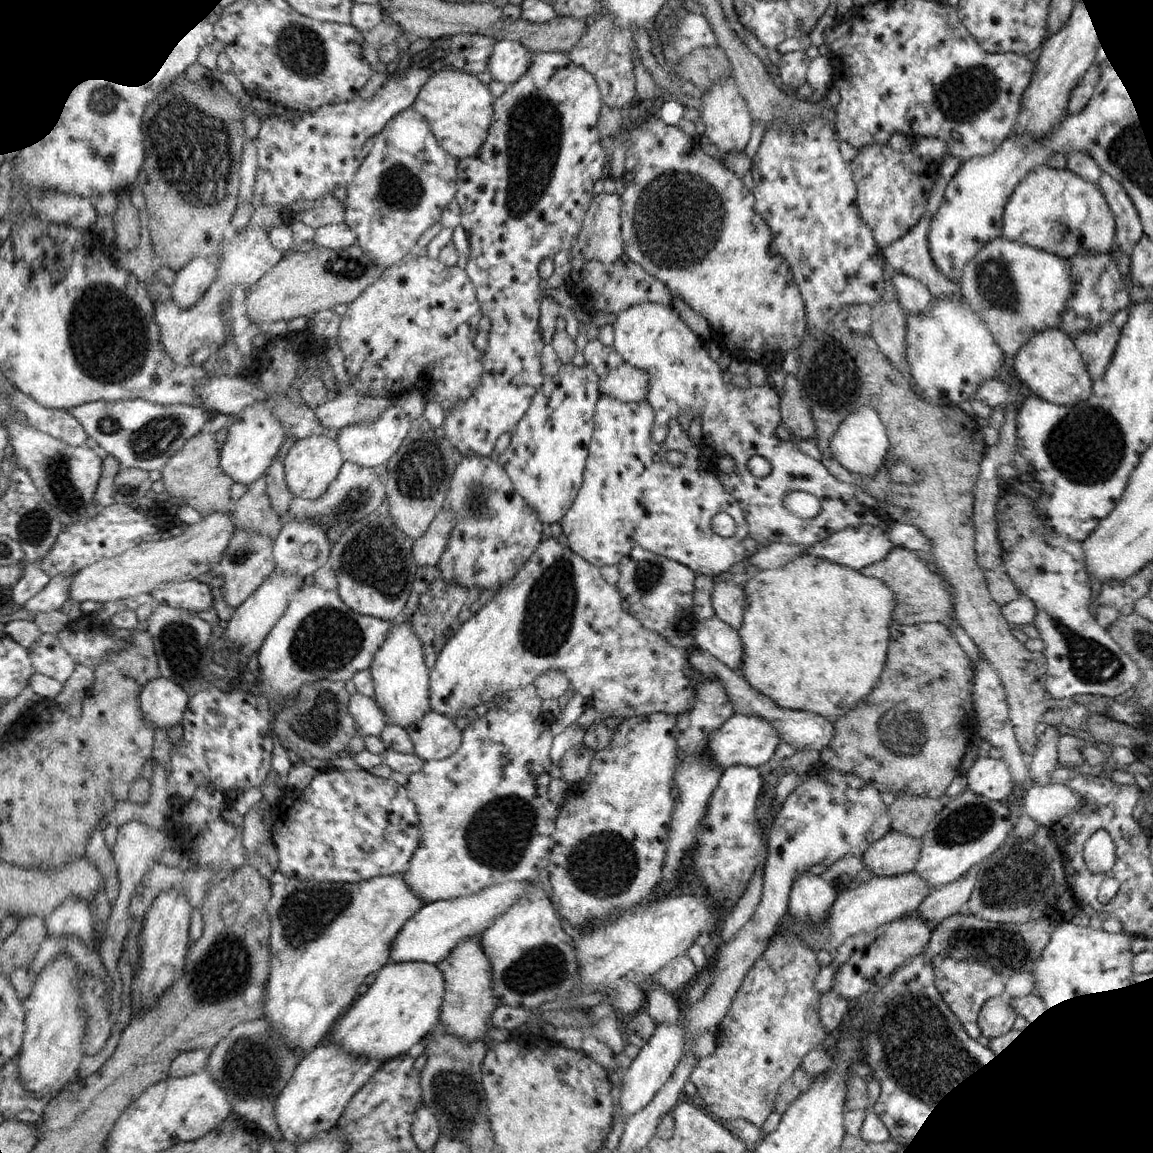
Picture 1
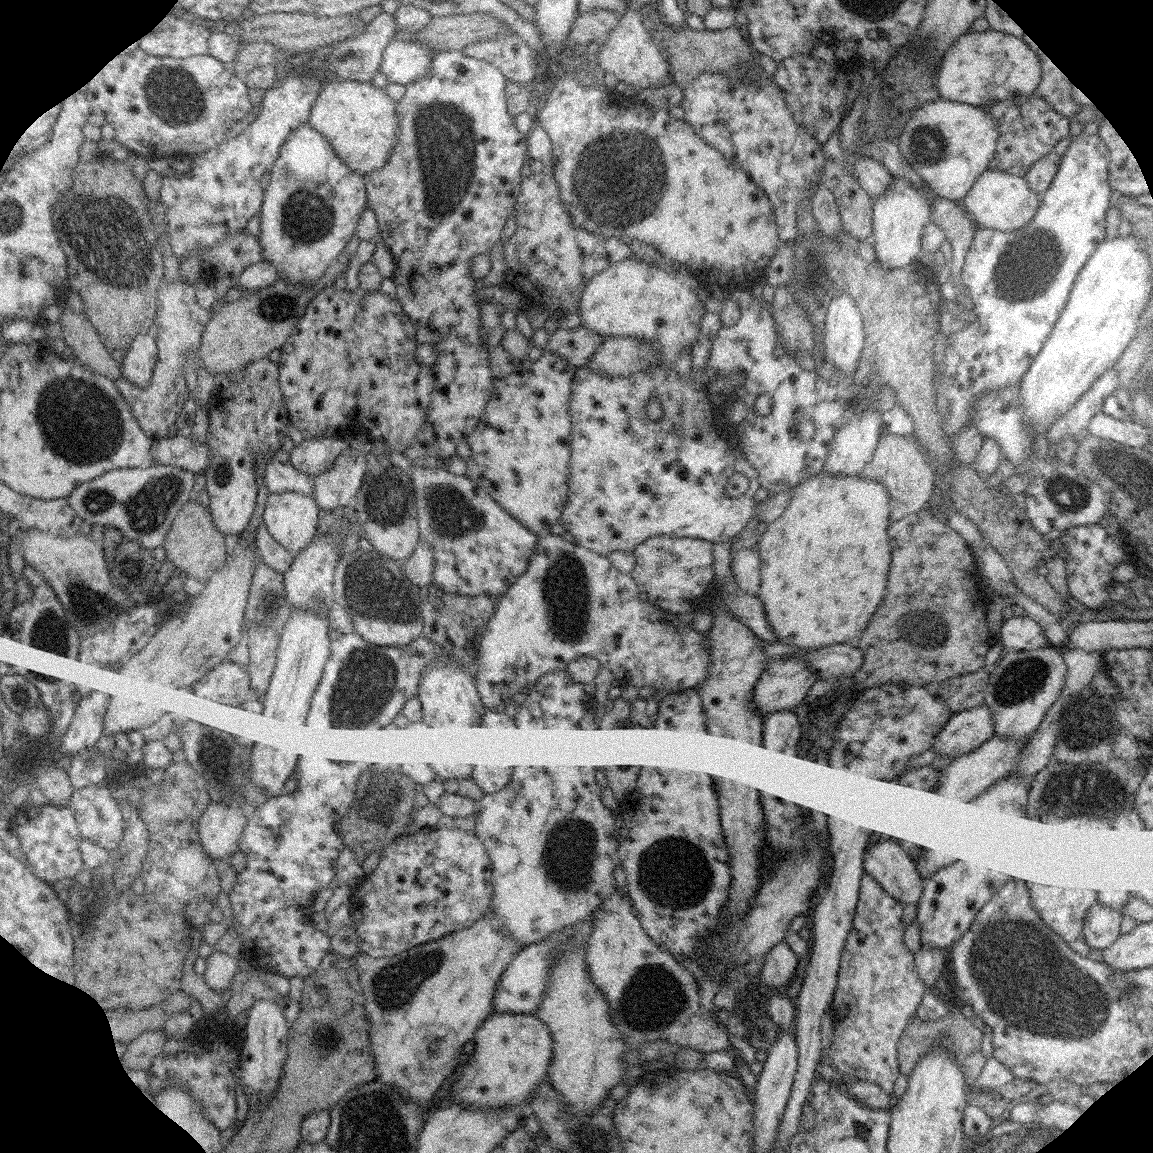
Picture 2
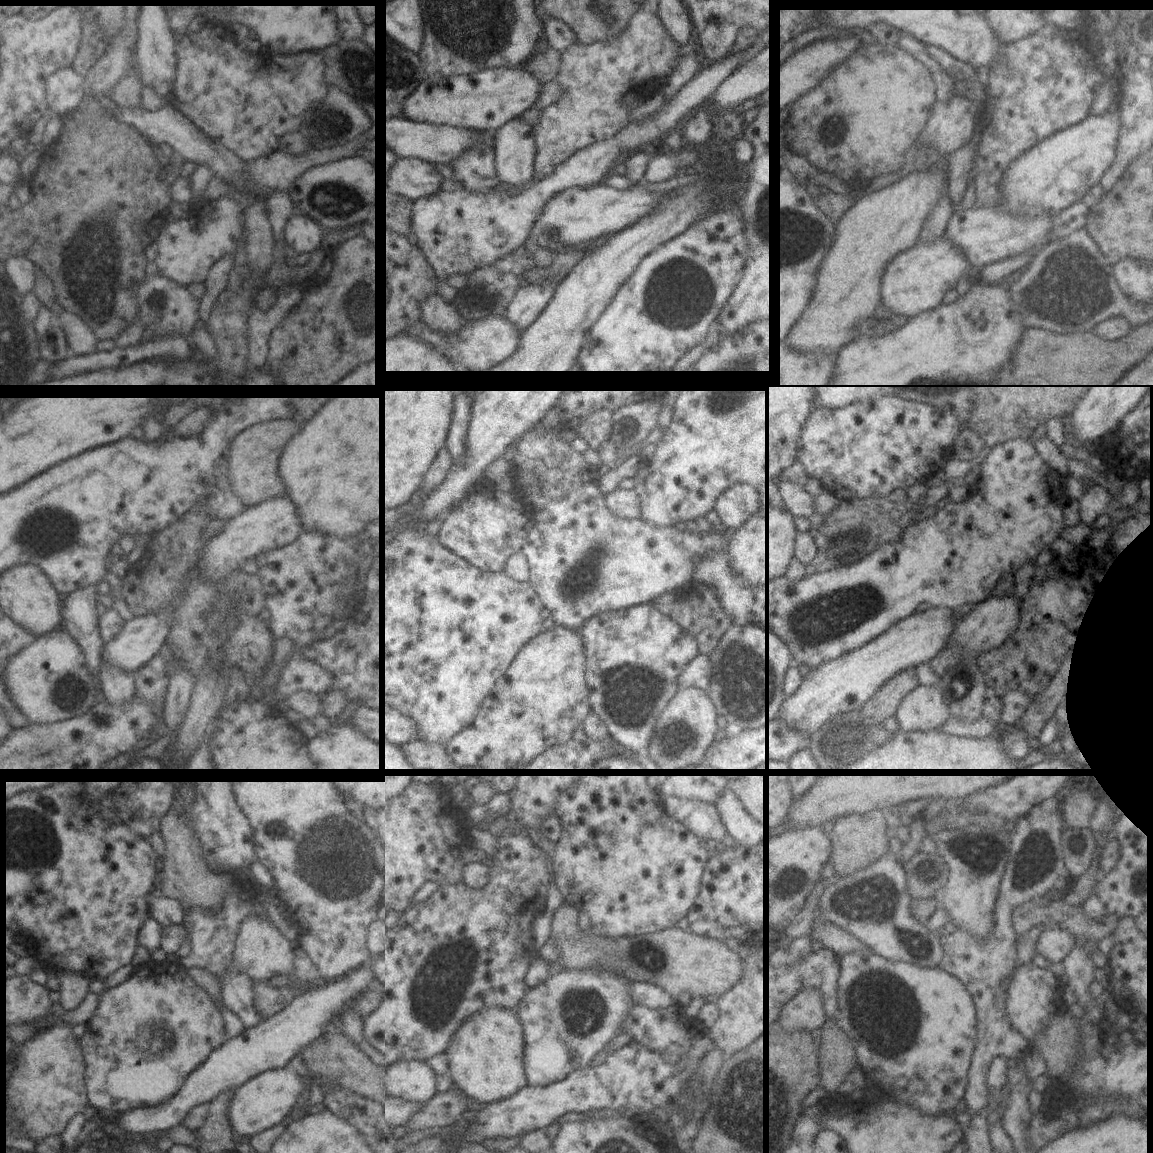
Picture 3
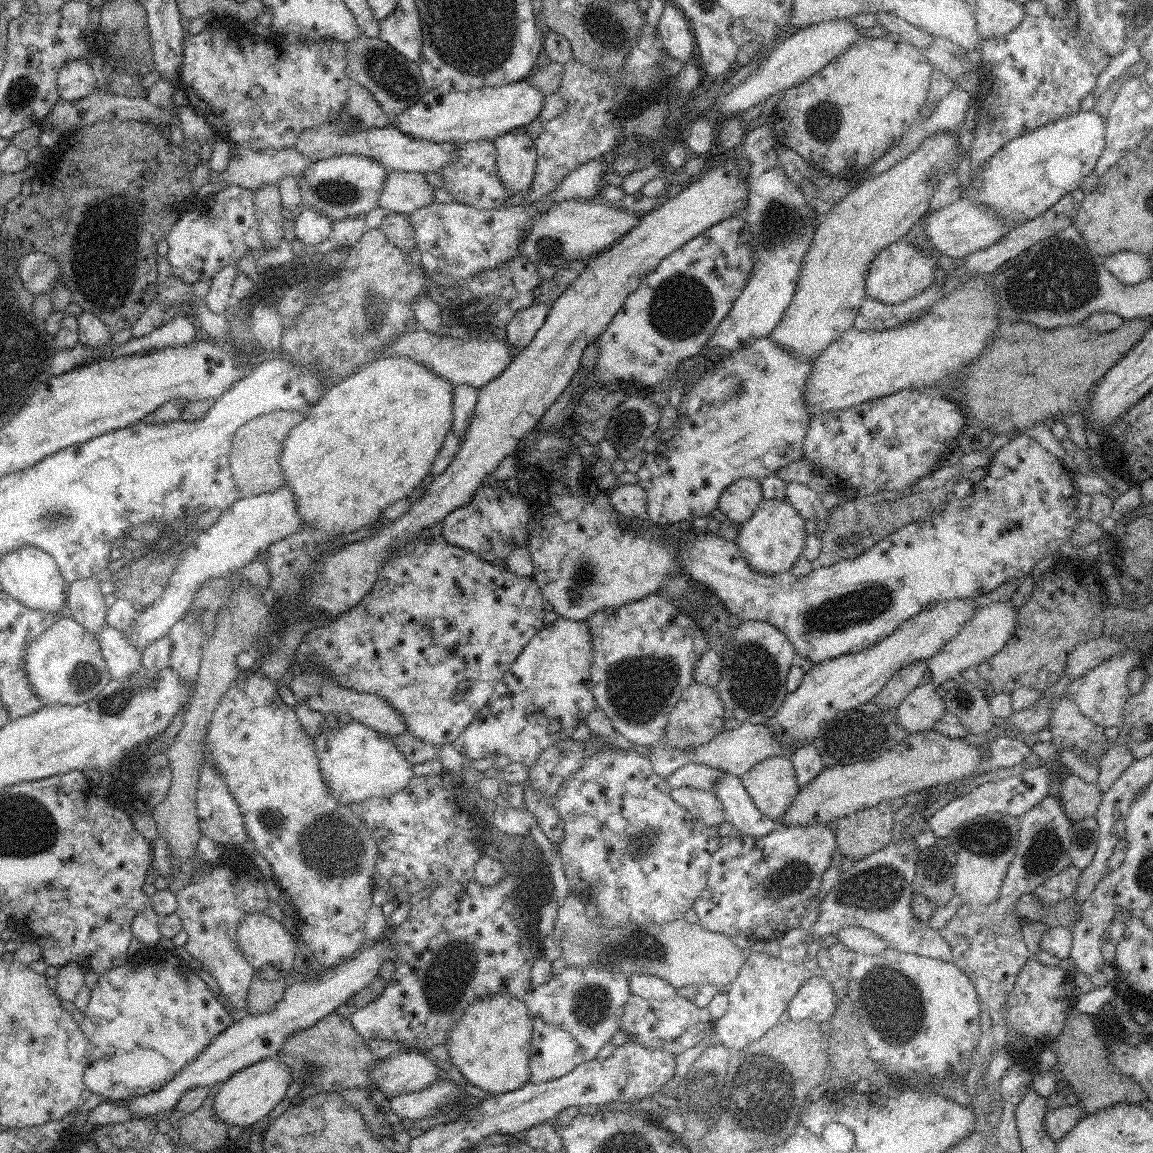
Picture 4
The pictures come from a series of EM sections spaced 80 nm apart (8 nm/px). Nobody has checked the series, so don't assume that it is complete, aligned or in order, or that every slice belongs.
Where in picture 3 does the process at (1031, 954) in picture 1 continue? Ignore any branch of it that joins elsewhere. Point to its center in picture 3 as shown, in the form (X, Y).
(351, 65)

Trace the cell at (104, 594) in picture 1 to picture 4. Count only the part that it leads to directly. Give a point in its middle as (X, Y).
(924, 760)

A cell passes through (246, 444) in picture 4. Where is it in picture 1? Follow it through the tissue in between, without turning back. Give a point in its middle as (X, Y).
(920, 594)

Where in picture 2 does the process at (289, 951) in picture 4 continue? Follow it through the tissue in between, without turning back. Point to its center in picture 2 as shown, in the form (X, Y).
(627, 49)

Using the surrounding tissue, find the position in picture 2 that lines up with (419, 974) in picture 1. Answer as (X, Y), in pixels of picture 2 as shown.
(523, 1031)

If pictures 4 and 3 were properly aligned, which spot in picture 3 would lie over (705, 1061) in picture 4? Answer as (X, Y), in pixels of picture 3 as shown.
(698, 1068)

